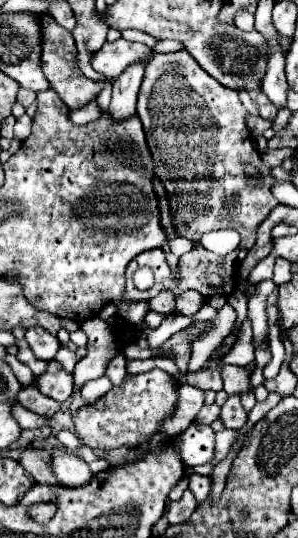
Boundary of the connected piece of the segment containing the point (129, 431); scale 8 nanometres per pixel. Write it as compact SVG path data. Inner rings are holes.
M155 372L127 374L121 386L113 386L93 404L79 408L73 414L73 424L79 440L91 450L111 450L119 446L137 446L159 430L163 418L177 402L177 384L173 378L159 378Z

